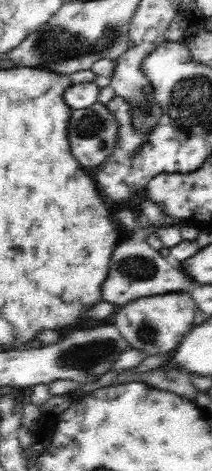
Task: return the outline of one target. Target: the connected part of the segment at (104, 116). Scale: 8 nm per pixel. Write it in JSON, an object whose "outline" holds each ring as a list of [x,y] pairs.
{"outline":[[[100,102],[81,110],[71,110],[68,119],[68,145],[70,154],[83,168],[99,166],[112,153],[116,124],[112,114]]]}

